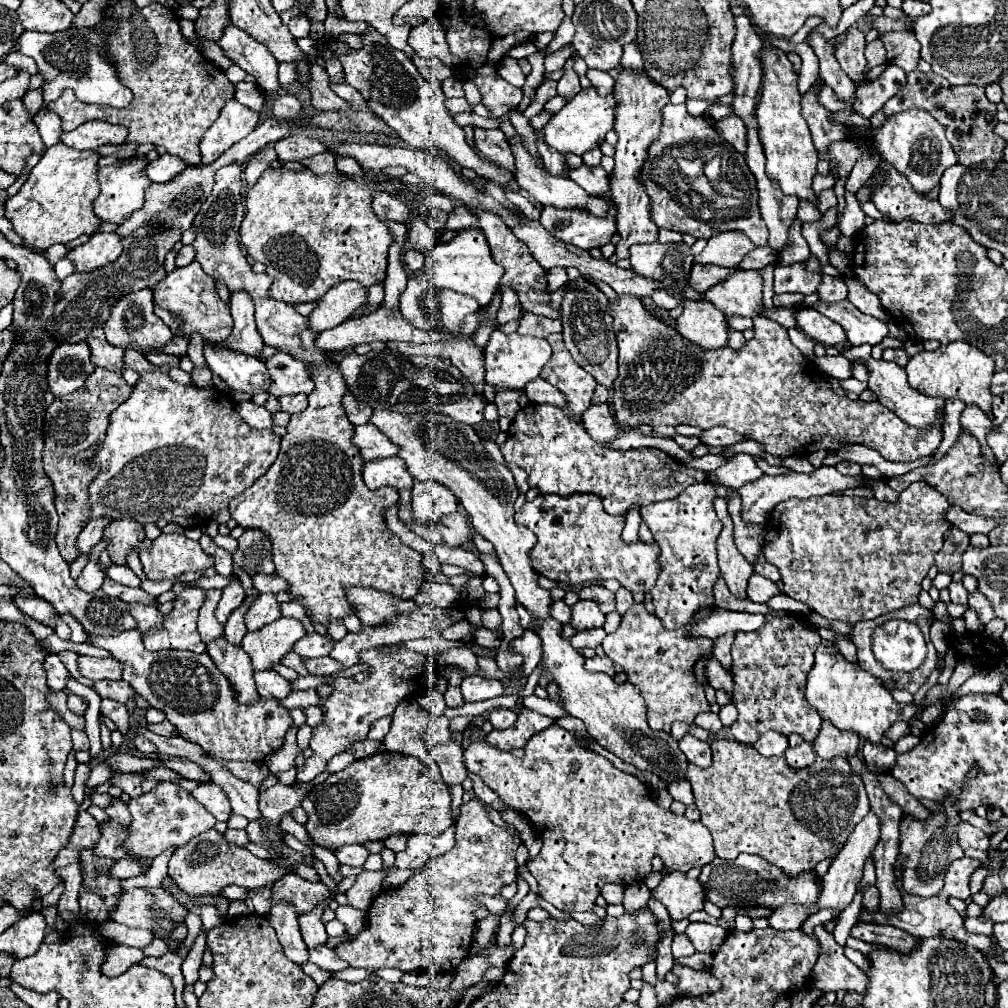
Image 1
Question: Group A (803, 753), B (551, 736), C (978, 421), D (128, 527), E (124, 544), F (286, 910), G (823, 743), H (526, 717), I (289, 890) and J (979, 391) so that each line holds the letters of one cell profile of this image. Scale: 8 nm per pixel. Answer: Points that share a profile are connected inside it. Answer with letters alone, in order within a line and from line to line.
A
B
C
D E
F
G
H
I
J

